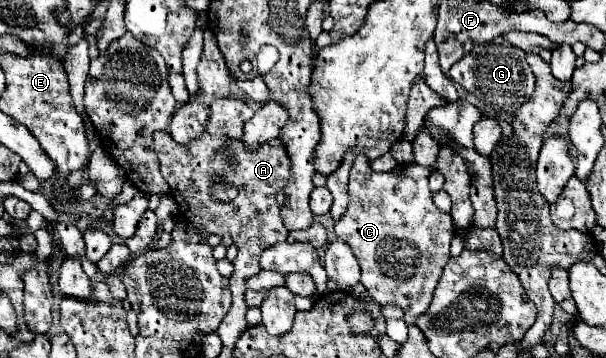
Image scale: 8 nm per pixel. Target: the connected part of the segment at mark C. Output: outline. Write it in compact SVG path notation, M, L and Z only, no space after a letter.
M356 154L354 166L350 170L350 204L344 216L334 222L334 232L340 240L352 248L360 270L362 270L362 284L366 286L368 294L378 304L394 304L402 308L404 322L408 326L416 324L416 320L428 310L432 302L432 294L440 282L442 268L450 258L450 240L456 232L450 214L440 212L432 202L432 192L428 188L430 170L418 164L400 164L390 172L376 172L370 166L370 158L364 154Z

